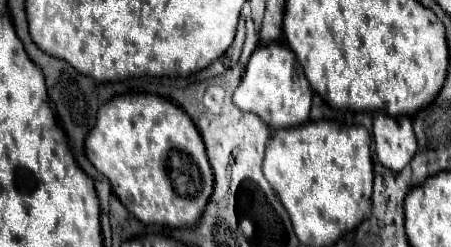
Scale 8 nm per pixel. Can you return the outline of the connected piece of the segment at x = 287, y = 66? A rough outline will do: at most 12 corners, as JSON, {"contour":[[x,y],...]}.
{"contour":[[257,47],[233,95],[271,129],[309,119],[297,55]]}

